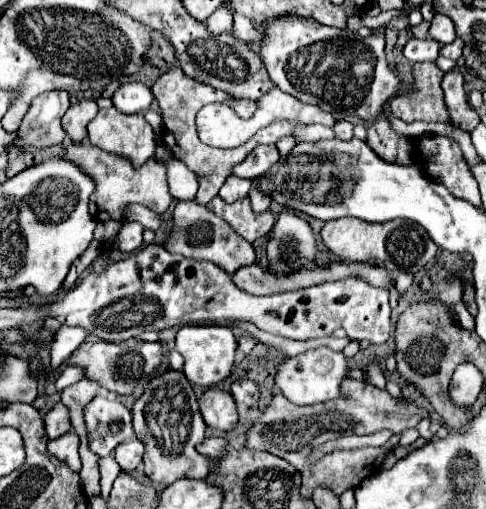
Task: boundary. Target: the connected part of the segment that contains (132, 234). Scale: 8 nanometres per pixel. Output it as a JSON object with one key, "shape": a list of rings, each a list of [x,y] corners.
{"shape":[[[129,223],[123,225],[119,231],[119,249],[125,253],[133,253],[143,245],[143,225],[139,223]]]}

